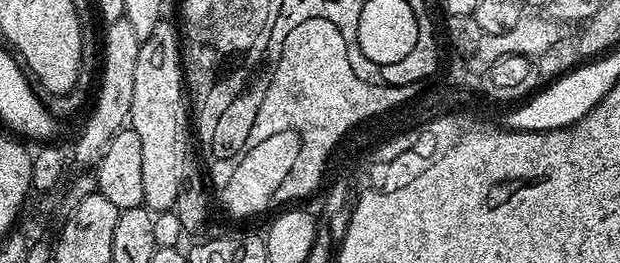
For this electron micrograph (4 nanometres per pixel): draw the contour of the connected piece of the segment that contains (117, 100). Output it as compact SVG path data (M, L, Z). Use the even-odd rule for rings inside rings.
M125 17L108 23L103 30L103 65L99 70L99 85L95 90L93 111L77 138L77 147L71 154L82 162L82 167L89 168L101 157L107 144L117 135L129 121L131 112L131 96L135 89L135 59L139 56L141 38L135 36L135 28ZM101 86L101 87L100 87ZM97 98L97 103L96 102Z

